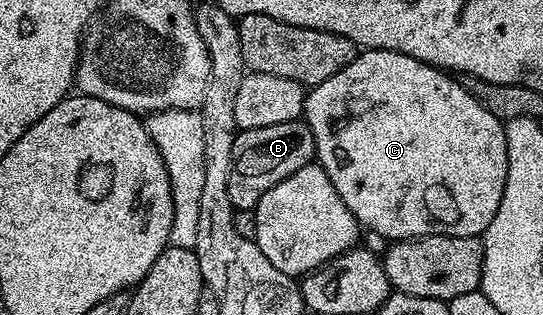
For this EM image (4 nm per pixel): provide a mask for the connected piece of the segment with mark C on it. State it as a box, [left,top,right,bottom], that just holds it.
[303,48,507,242]

